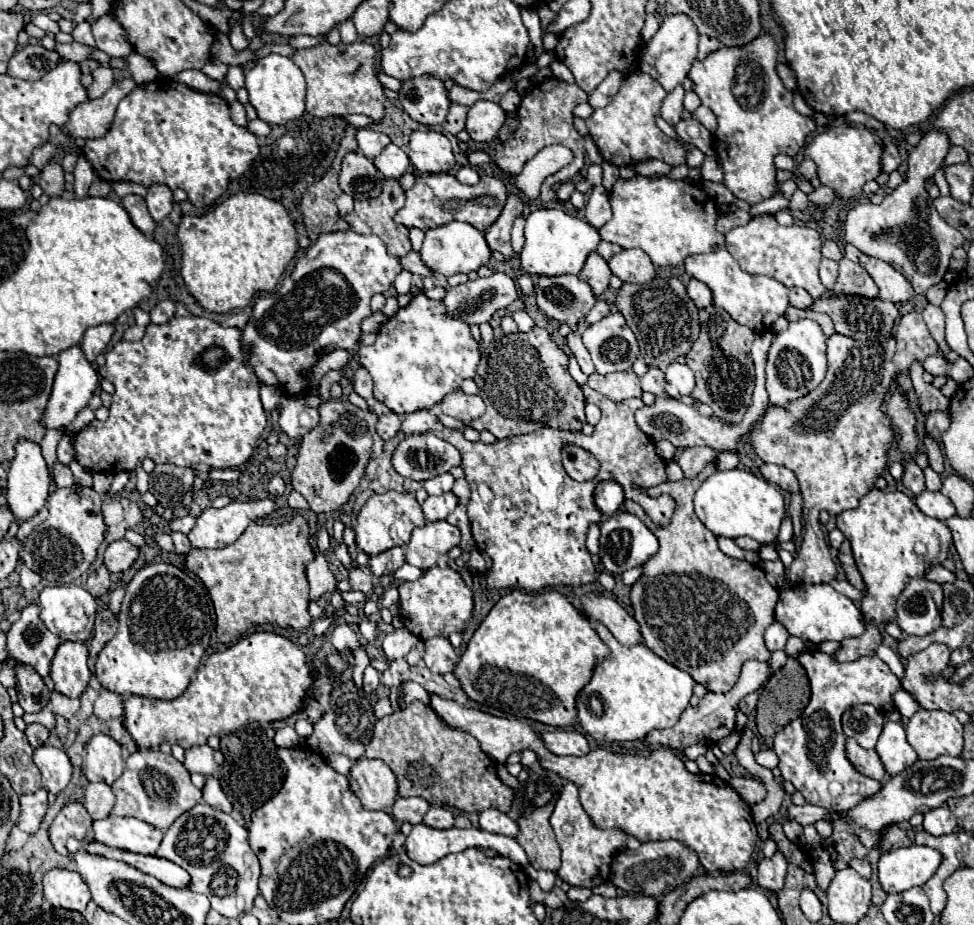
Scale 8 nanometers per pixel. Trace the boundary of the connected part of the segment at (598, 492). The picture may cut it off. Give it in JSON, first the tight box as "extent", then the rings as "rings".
{"extent":[594,480,624,516],"rings":[[[606,480],[606,482],[600,482],[596,486],[594,504],[602,514],[606,514],[606,516],[616,514],[618,508],[622,506],[622,502],[624,502],[624,492],[622,492],[622,486],[618,482]]]}

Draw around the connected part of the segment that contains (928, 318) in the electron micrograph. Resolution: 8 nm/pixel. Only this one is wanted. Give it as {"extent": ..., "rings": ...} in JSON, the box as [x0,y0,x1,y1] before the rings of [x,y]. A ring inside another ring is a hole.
{"extent":[922,304,948,354],"rings":[[[926,304],[926,308],[922,310],[922,316],[924,316],[924,322],[926,322],[928,330],[936,338],[936,342],[940,346],[940,352],[946,354],[948,344],[944,342],[944,312],[942,312],[942,308],[934,306],[934,304]]]}

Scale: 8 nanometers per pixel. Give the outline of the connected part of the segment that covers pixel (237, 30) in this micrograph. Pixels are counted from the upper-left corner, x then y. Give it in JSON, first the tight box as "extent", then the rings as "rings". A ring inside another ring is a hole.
{"extent":[230,22,248,52],"rings":[[[238,22],[236,26],[234,26],[234,30],[230,32],[230,44],[232,44],[232,48],[236,50],[236,52],[242,52],[242,50],[246,50],[246,46],[248,46],[248,40],[246,40],[246,36],[242,34],[242,26],[240,26],[242,22]]]}

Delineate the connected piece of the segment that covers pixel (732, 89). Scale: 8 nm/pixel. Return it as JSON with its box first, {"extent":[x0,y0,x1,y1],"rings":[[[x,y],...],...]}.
{"extent":[688,30,816,204],"rings":[[[762,30],[744,46],[722,46],[704,60],[694,60],[688,78],[700,102],[718,118],[714,132],[716,154],[724,168],[724,184],[738,198],[758,204],[776,194],[774,156],[784,152],[796,156],[806,138],[816,130],[816,122],[794,108],[794,92],[786,90],[778,72],[778,44],[768,30]]]}

